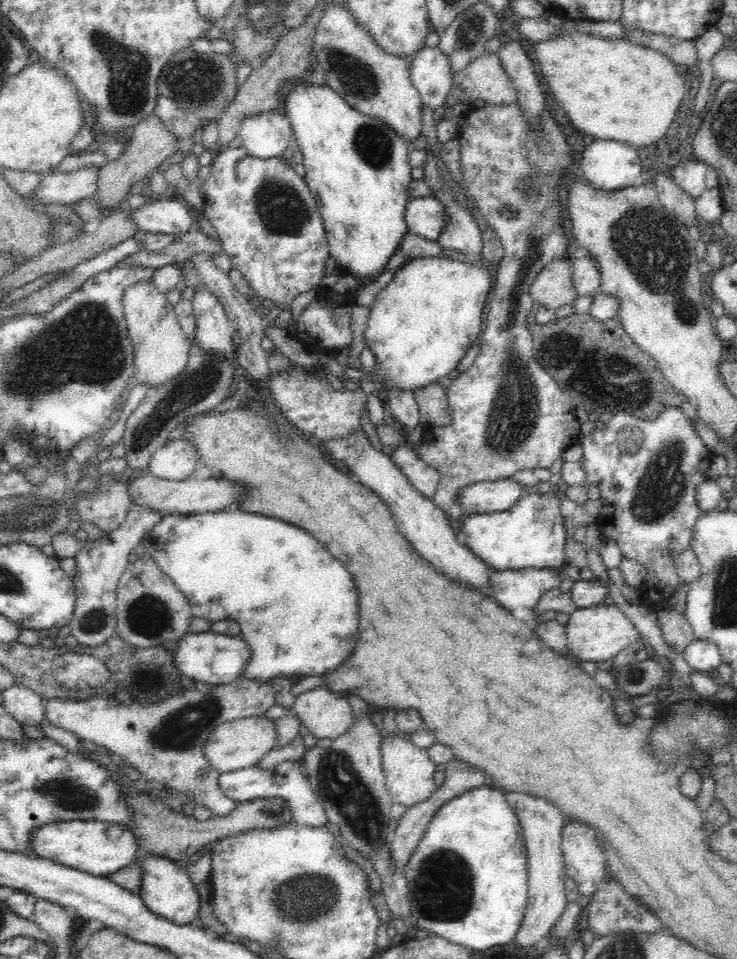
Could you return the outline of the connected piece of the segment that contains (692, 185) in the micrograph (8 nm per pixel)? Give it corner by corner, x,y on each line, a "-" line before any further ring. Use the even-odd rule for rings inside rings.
689,159
670,170
676,184
691,198
700,196
706,189
706,171
709,166
702,161

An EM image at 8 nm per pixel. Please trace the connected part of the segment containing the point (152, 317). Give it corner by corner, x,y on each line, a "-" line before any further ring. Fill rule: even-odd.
152,280
129,285
123,293
123,312
129,330
130,345
134,348
134,374
138,383
160,386
184,370
189,358
191,342
185,336
169,304
166,294
160,292

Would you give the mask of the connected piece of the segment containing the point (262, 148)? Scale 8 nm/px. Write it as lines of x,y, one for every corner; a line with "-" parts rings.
264,111
244,118
238,137
242,147
256,158
280,157
293,138
290,121
283,112

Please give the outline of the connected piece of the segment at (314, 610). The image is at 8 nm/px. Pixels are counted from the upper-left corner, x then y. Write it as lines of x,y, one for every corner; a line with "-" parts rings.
233,507
222,509
216,512
164,515
154,526
142,536
136,552
139,556
153,555
154,562
166,573
176,588
188,599
193,617
208,619
213,623
218,620
235,620
240,624
240,636
249,644
252,656
243,672
243,676
255,681
270,681
274,676
287,676
296,679
298,676
320,676
330,670
334,670
350,652
354,650
356,638
358,638
358,594
354,592
354,582
342,562
334,560
326,548
322,548
306,530
296,528
292,524
286,524
282,520
270,518
270,516
260,516
260,514
250,514
250,512
240,512
240,509

